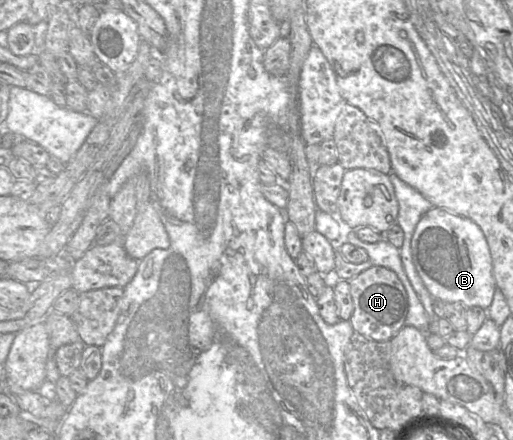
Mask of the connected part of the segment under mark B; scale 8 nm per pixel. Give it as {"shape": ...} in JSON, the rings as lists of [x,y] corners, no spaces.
{"shape":[[[433,207],[416,225],[411,239],[416,270],[433,299],[487,310],[497,288],[490,247],[480,226],[448,209]]]}

